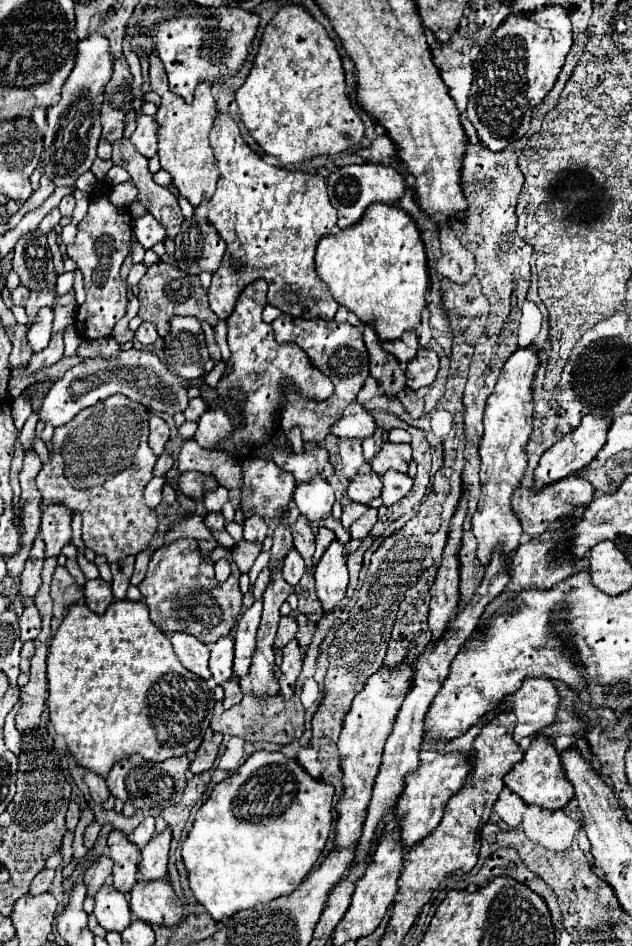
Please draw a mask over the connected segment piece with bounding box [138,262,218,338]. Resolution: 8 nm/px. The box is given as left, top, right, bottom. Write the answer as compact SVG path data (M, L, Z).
M156 262L148 268L144 278L140 280L140 298L138 300L140 300L138 316L142 320L154 322L158 328L158 334L162 338L168 334L170 320L174 316L194 316L200 322L208 322L212 328L218 324L218 318L214 316L214 312L210 312L208 296L206 296L206 290L200 286L200 278L190 276L166 262Z

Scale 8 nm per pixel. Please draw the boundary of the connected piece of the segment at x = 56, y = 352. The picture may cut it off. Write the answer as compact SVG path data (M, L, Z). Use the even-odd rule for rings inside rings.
M64 330L54 334L50 344L42 350L42 352L34 352L32 360L28 364L28 372L34 374L36 370L40 370L42 366L52 366L56 364L60 358L64 356Z

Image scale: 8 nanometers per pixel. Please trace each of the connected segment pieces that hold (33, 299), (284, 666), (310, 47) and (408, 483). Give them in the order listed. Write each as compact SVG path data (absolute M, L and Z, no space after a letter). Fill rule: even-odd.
M32 292L26 302L26 314L30 322L34 320L34 316L42 306L52 306L52 304L54 304L54 292Z
M290 640L284 648L282 648L284 660L280 664L282 676L280 676L280 696L282 698L290 698L294 694L294 684L296 678L302 670L302 654L300 654L300 646L296 640Z
M286 4L268 22L260 50L246 82L236 90L236 102L250 136L264 148L266 154L276 156L280 164L294 164L320 154L338 154L356 146L364 136L364 124L354 112L346 94L344 68L338 48L328 32L314 16L298 4Z
M390 470L390 472L384 472L382 476L382 502L390 508L392 504L396 504L400 498L404 498L408 492L410 492L410 488L412 488L412 484L414 484L414 480L408 476L408 474L404 474L404 472L394 472L394 470Z

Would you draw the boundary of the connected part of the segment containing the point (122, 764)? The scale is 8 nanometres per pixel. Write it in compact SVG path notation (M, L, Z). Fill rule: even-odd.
M134 754L114 764L110 774L106 776L106 784L112 796L120 798L122 802L130 802L134 808L142 808L142 810L166 808L166 806L178 804L178 800L182 798L182 792L186 788L188 766L190 766L190 760L186 756L174 756L164 762L148 762L142 756Z

